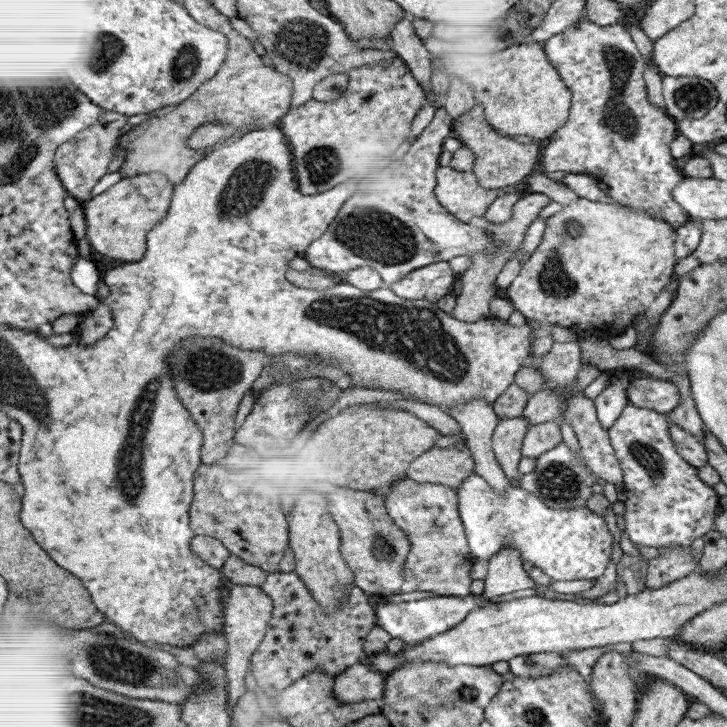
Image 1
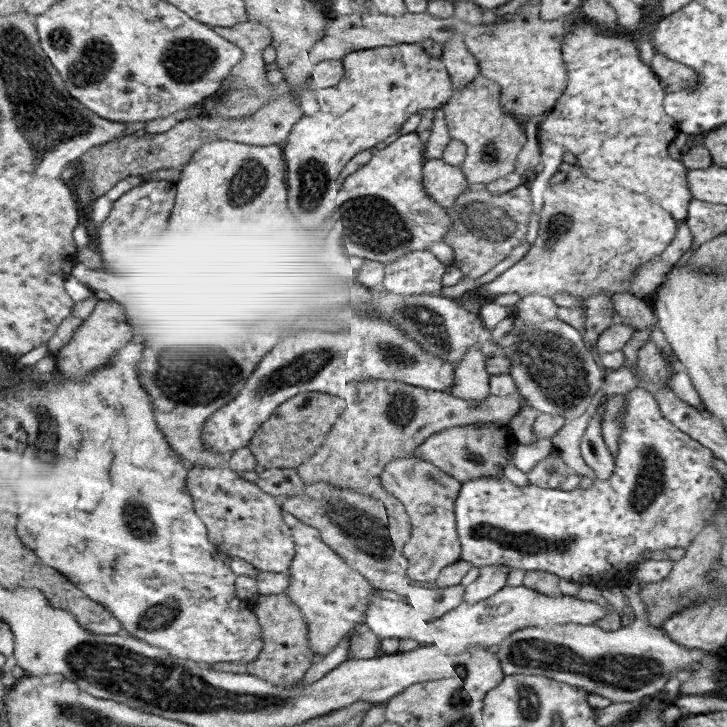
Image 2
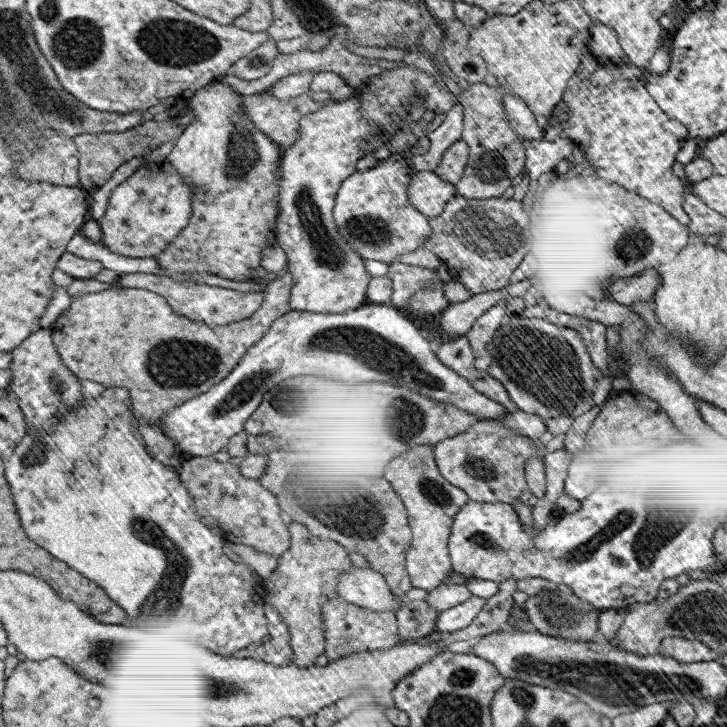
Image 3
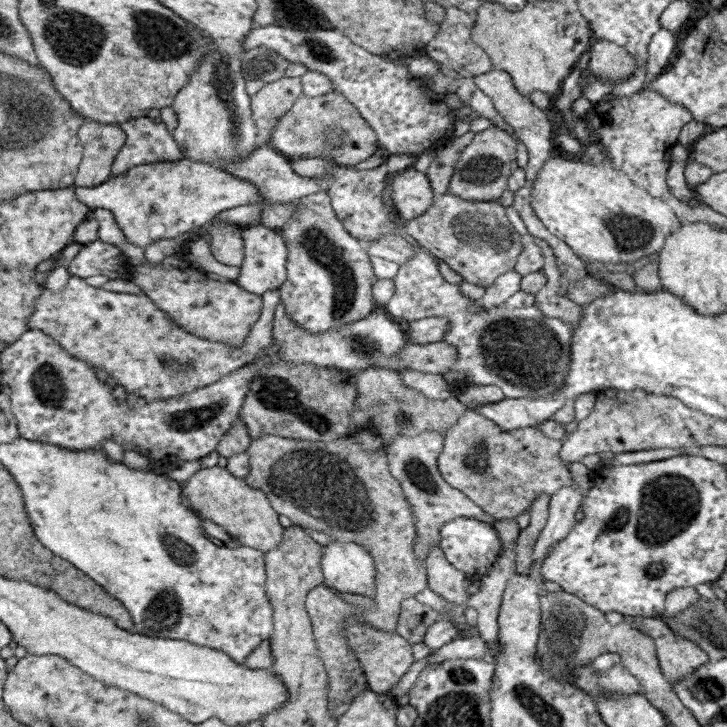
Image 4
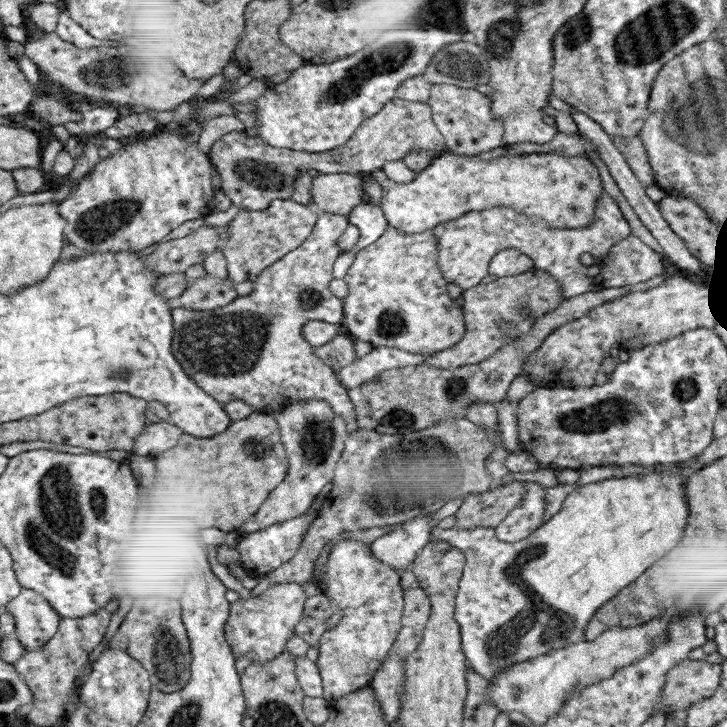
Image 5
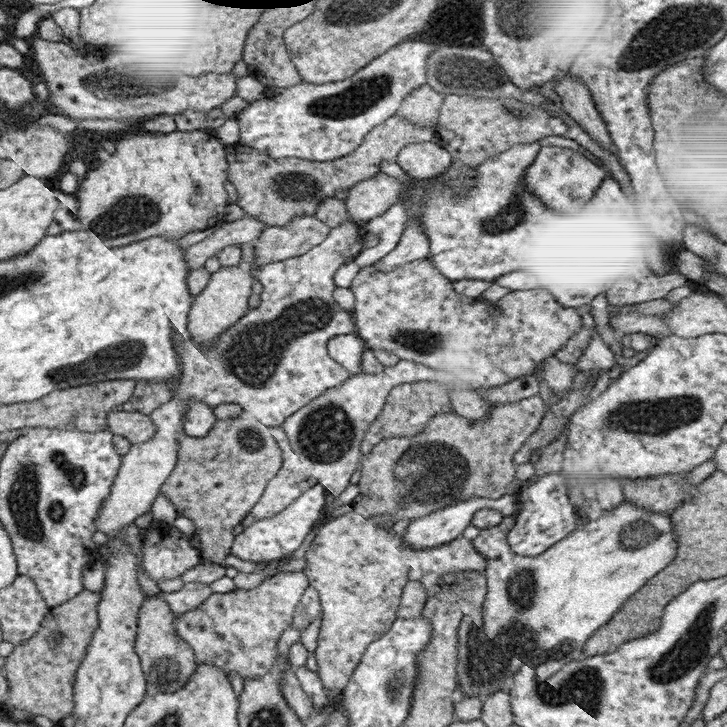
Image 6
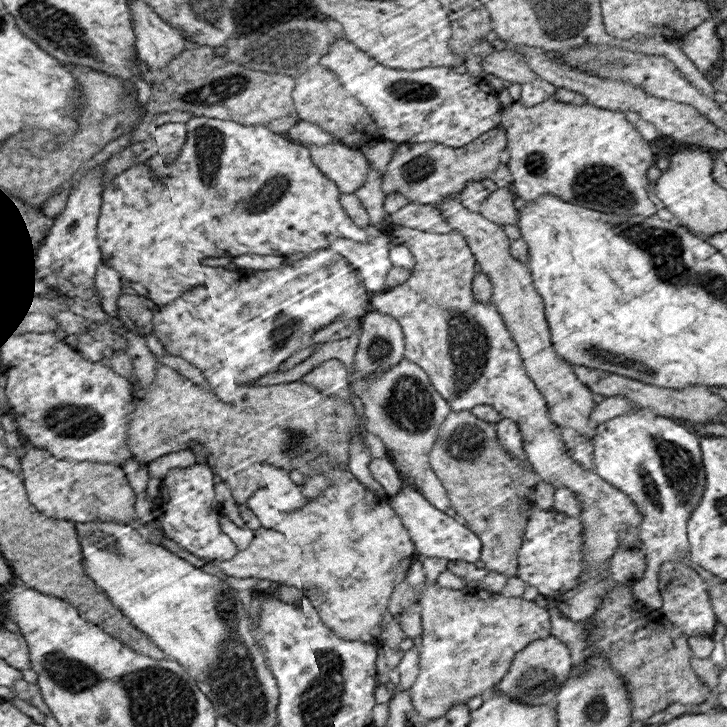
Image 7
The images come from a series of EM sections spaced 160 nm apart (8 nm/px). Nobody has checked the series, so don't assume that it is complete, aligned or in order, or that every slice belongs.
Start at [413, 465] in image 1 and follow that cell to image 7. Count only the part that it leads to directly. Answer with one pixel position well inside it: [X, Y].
[495, 494]

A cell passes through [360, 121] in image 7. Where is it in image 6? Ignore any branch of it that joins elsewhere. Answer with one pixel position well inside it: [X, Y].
[421, 106]

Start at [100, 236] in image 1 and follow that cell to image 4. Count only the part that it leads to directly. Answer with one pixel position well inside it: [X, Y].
[156, 201]

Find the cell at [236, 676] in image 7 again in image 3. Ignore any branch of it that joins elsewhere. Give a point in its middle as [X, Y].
[90, 492]

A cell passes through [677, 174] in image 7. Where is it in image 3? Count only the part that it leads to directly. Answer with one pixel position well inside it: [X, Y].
[706, 297]

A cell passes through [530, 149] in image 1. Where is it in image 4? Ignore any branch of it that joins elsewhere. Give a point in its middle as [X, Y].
[481, 174]

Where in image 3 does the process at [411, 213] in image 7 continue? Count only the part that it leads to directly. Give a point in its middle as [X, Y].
[480, 242]

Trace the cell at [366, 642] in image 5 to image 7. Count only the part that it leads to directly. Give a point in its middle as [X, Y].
[349, 551]

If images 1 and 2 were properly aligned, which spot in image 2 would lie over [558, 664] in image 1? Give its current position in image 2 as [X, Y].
[555, 653]

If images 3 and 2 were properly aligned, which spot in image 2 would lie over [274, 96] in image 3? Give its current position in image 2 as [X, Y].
[277, 107]

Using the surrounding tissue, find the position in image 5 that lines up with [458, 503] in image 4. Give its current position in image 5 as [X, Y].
[268, 503]

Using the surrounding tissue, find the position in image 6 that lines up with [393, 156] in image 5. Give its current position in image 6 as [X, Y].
[403, 165]

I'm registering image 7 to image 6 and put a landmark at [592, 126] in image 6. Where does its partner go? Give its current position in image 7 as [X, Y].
[147, 128]

